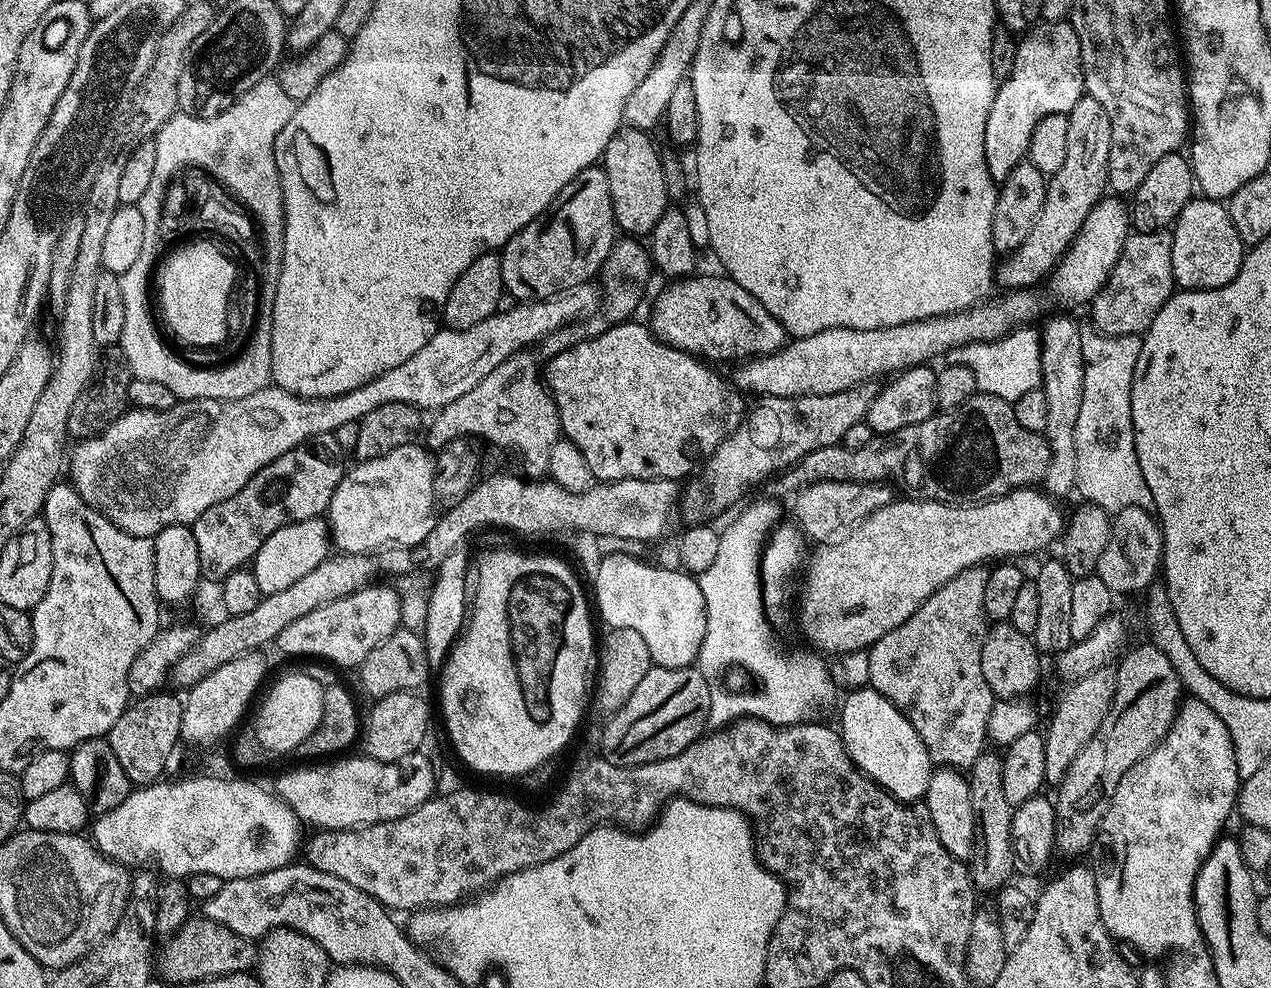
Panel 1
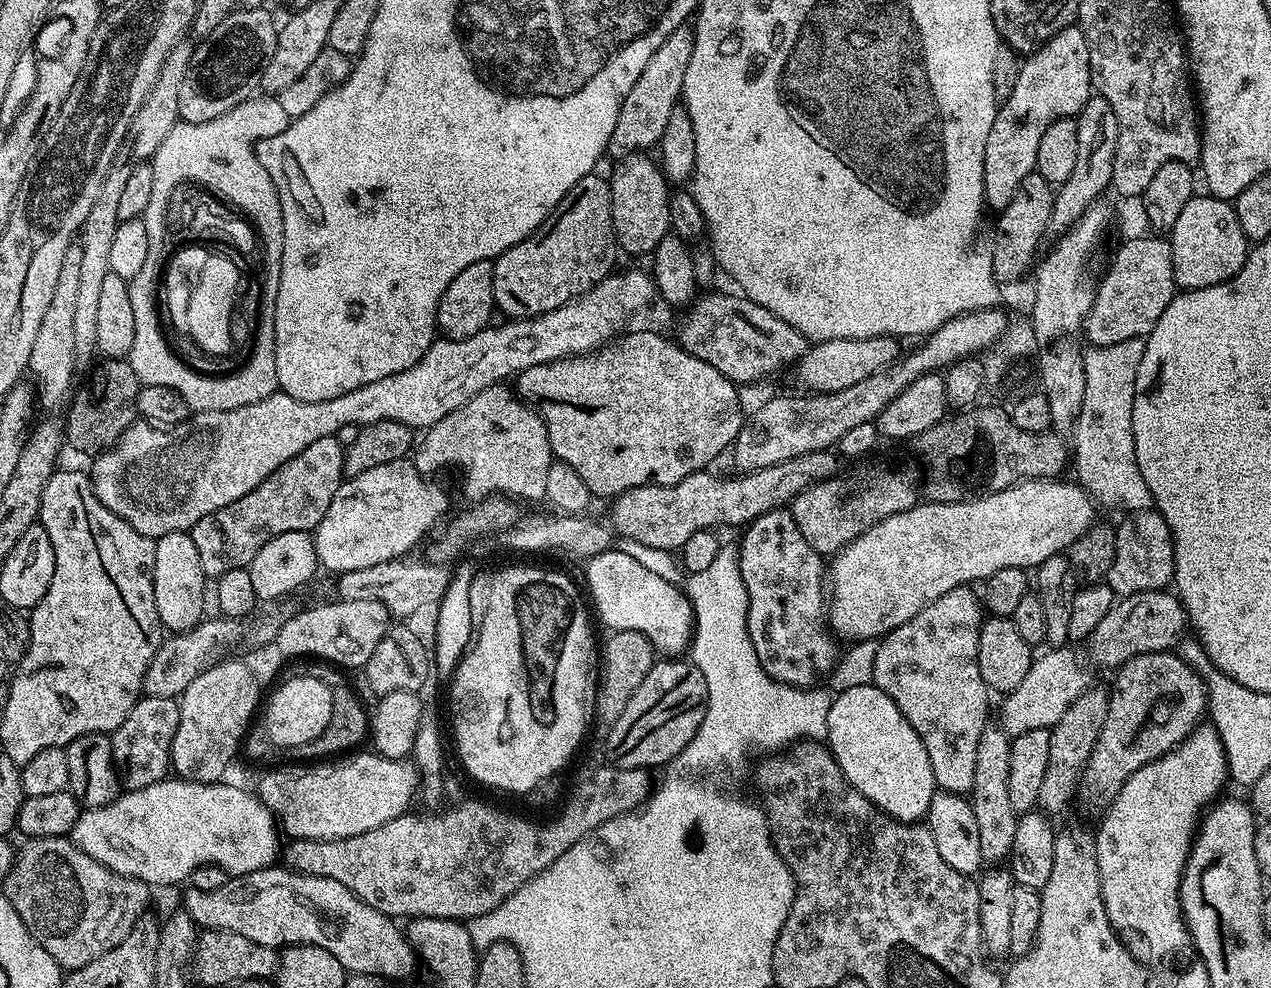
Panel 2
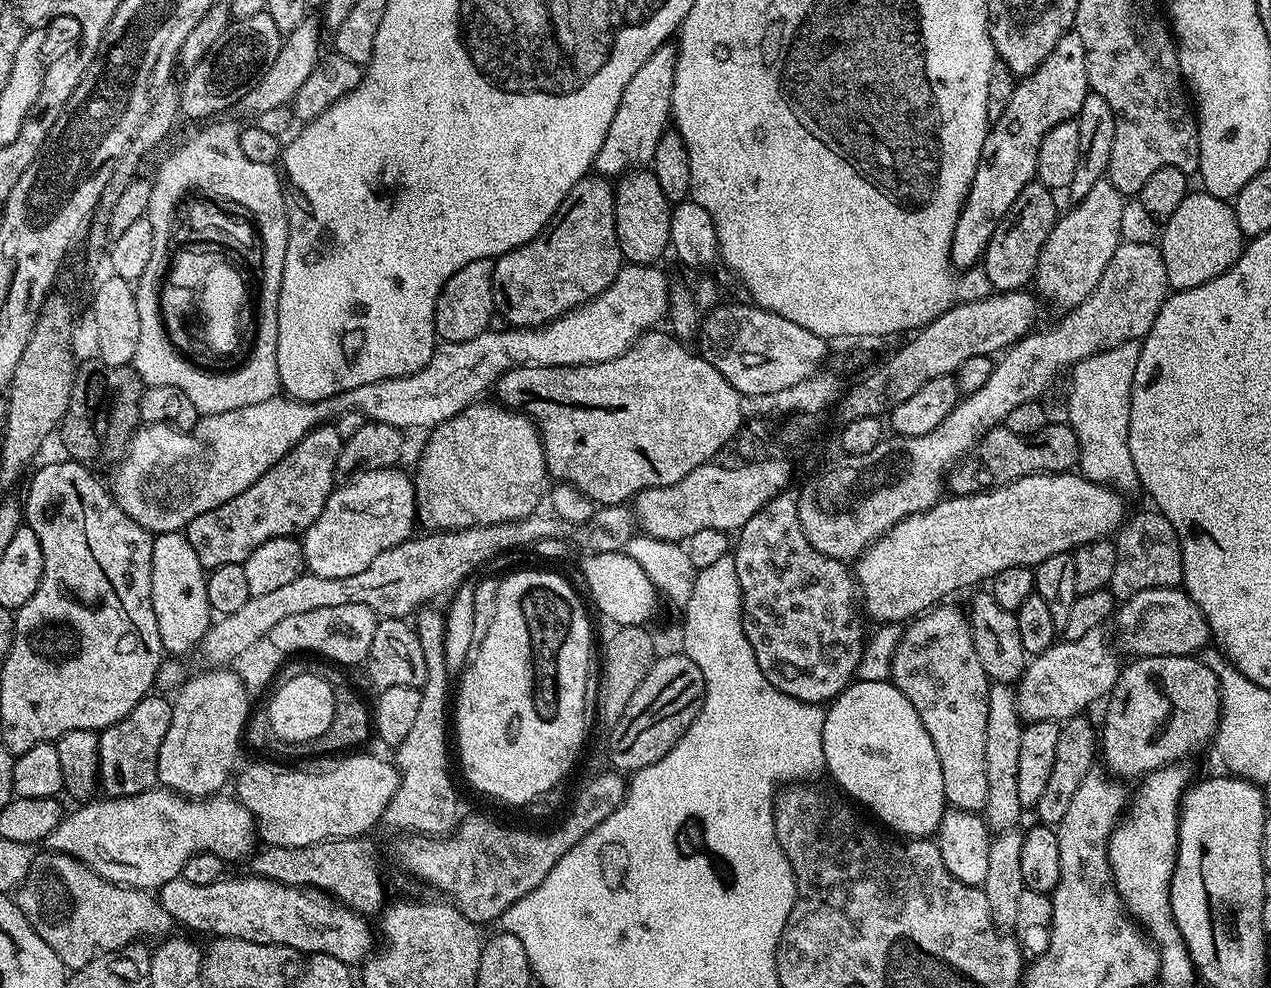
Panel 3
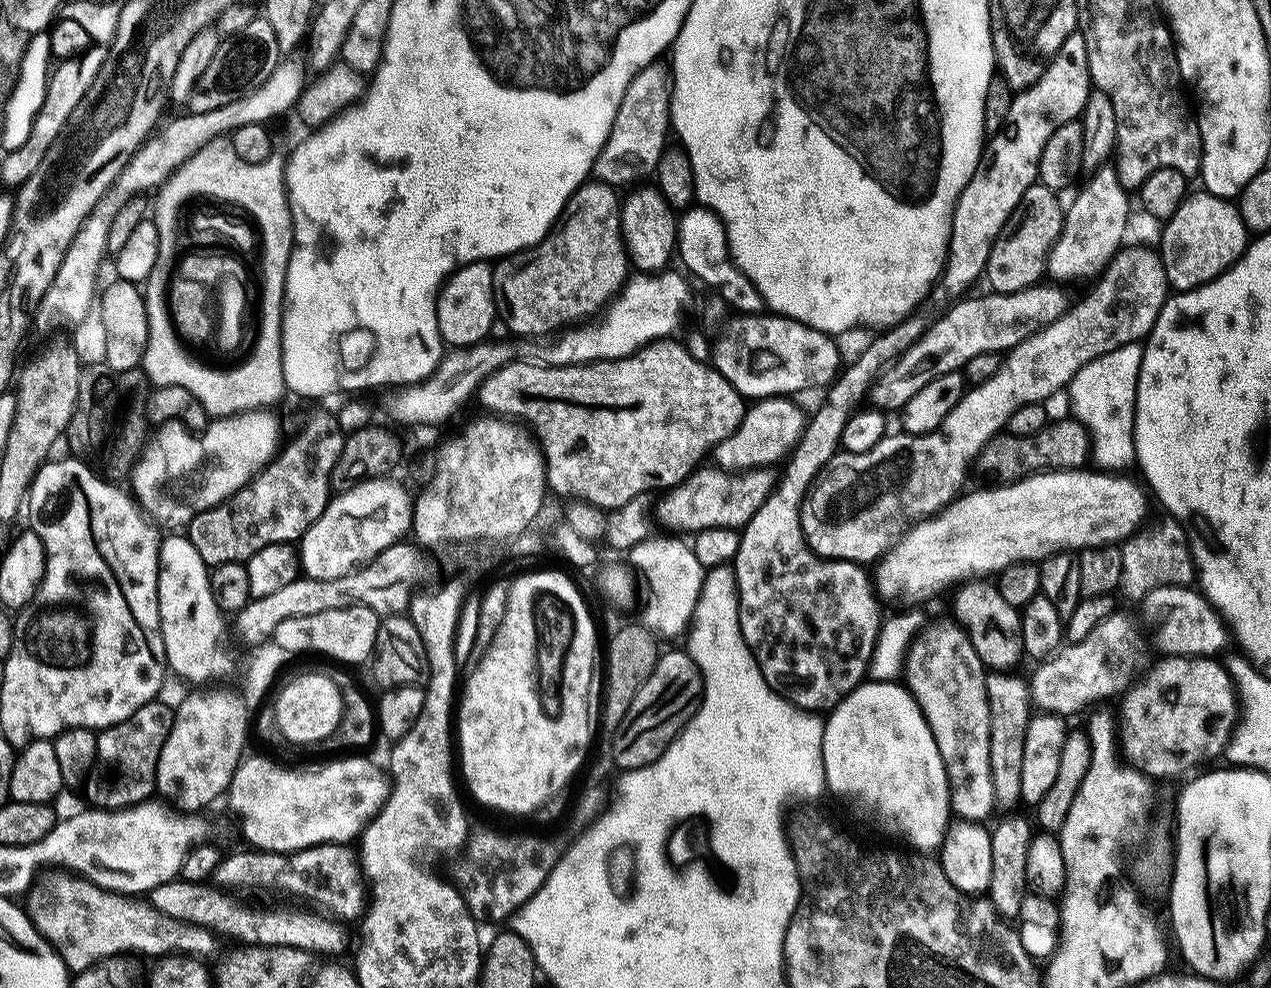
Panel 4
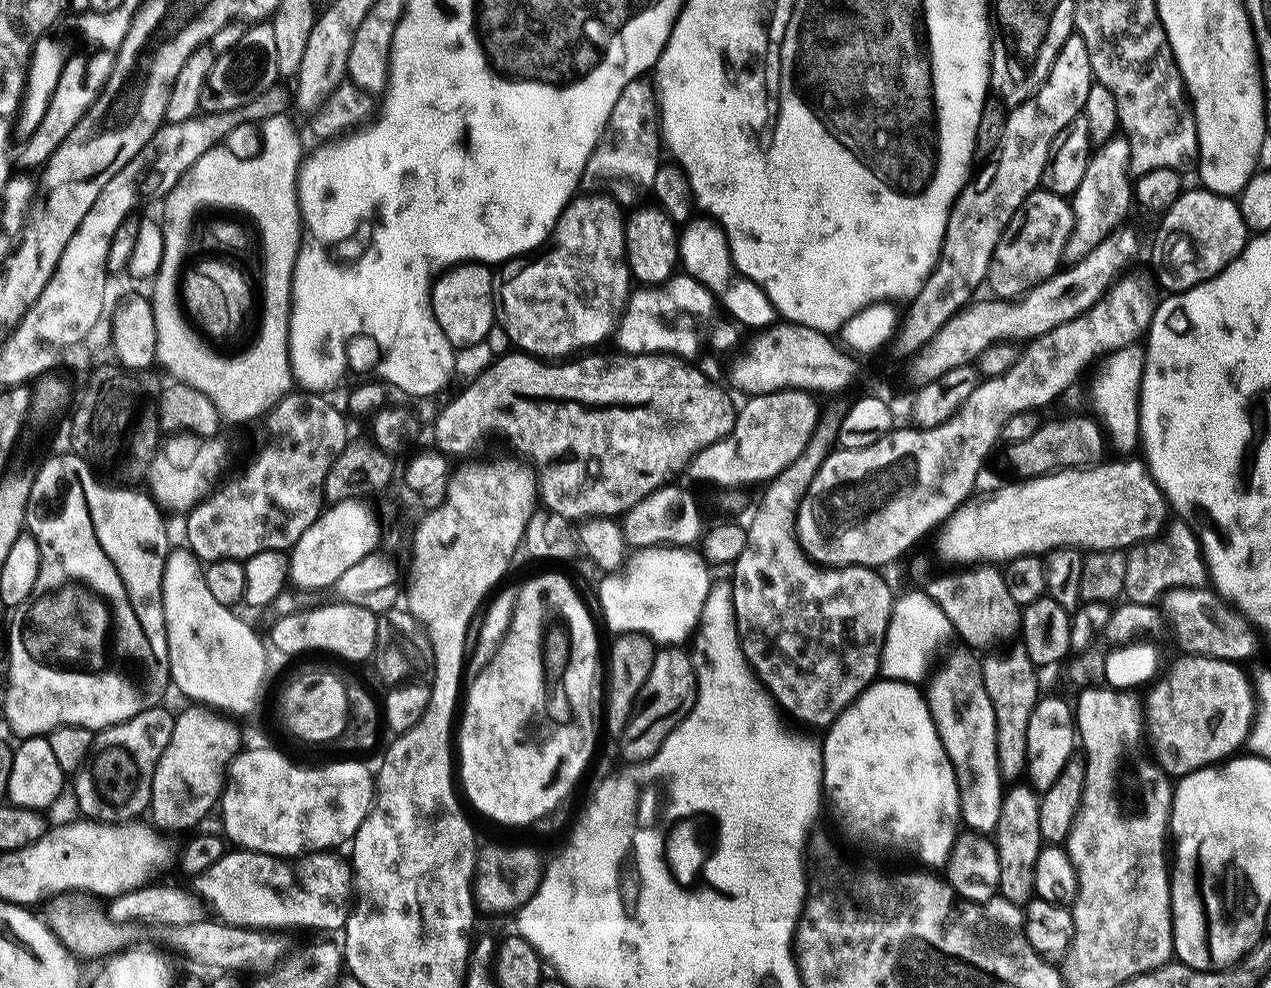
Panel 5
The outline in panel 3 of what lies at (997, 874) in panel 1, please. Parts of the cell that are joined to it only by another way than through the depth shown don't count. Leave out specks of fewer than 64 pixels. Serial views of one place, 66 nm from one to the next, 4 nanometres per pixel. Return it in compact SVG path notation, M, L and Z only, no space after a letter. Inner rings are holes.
M993 683L988 690L986 714L986 786L988 797L982 809L983 819L993 833L1005 832L1021 822L1022 809L1018 802L1018 753L1022 747L1024 724L1016 705L1017 689L1010 684Z

